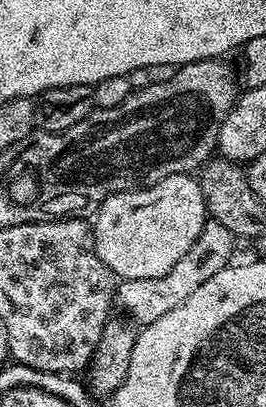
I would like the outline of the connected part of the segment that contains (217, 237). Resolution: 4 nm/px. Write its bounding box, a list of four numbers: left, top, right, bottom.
[116,221,235,326]

